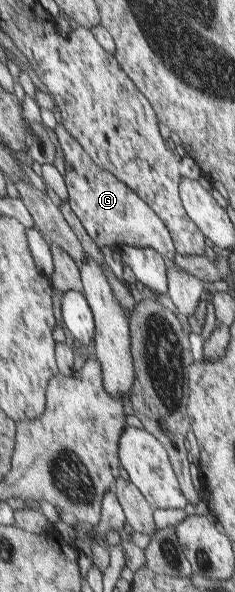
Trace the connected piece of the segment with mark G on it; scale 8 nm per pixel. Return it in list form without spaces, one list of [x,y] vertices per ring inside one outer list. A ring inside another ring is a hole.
[[[56,123],[53,131],[64,154],[63,183],[67,192],[68,206],[80,221],[84,231],[92,237],[95,245],[98,248],[112,245],[148,247],[163,258],[166,266],[172,266],[177,253],[168,229],[153,209],[118,177],[98,166],[62,123]]]

